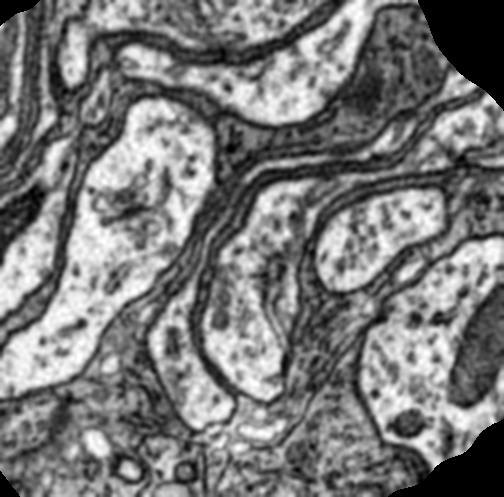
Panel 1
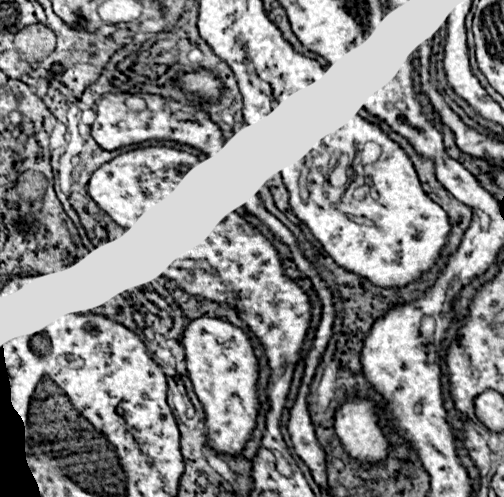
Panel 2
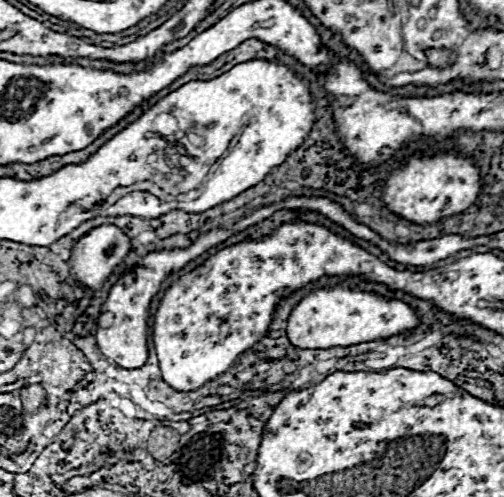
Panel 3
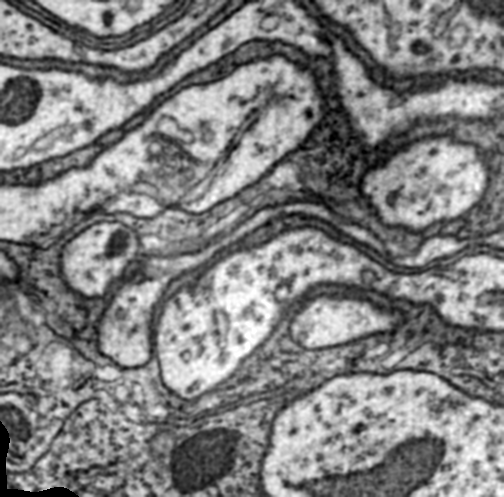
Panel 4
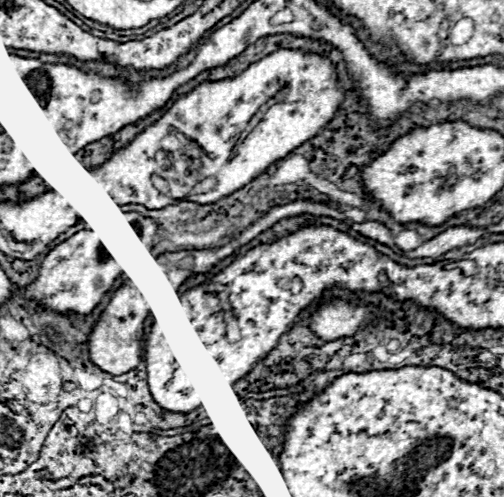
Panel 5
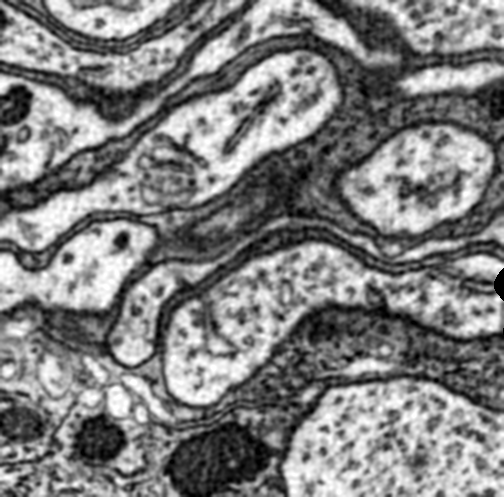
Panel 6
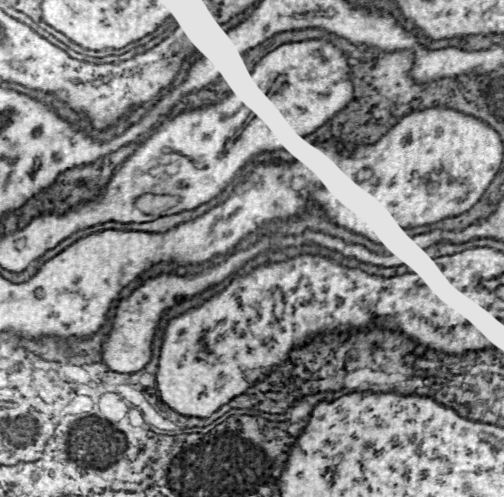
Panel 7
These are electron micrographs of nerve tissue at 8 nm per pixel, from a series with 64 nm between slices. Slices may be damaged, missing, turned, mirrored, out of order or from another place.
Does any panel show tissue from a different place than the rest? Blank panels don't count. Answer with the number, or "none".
none

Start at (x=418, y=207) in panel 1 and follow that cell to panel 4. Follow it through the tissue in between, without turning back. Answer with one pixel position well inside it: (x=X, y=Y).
(x=325, y=322)

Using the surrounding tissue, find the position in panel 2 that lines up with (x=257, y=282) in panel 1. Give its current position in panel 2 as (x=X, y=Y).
(x=235, y=262)

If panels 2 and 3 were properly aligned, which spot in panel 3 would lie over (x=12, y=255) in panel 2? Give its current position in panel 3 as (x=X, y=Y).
(x=223, y=476)

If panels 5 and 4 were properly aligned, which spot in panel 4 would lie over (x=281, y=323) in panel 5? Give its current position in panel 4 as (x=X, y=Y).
(x=268, y=331)

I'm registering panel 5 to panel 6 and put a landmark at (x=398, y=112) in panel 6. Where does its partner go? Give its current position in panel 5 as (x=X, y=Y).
(x=408, y=106)

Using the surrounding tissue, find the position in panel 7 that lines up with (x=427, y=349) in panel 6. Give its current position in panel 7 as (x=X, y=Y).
(x=419, y=358)

